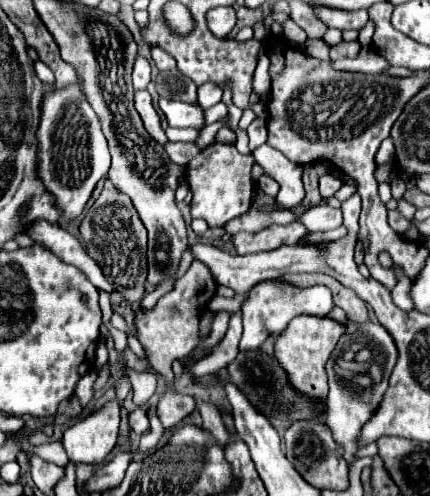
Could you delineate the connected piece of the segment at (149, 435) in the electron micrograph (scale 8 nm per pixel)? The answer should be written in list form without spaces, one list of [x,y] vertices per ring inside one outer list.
[[[152,414],[152,416],[148,416],[150,418],[150,432],[146,432],[144,436],[142,436],[142,444],[140,444],[140,454],[146,454],[146,452],[152,452],[156,446],[158,446],[158,442],[160,442],[160,438],[162,438],[162,432],[164,432],[164,428],[162,428],[162,424],[160,424],[160,420],[158,420],[158,416],[156,414]]]

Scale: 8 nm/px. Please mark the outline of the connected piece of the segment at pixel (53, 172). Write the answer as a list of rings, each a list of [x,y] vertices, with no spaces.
[[[80,80],[66,88],[66,92],[50,92],[42,102],[42,124],[38,128],[40,140],[40,164],[38,172],[46,184],[48,192],[54,192],[62,212],[66,212],[66,222],[82,214],[94,186],[106,176],[110,168],[108,142],[100,130],[98,118],[86,98],[80,92]]]

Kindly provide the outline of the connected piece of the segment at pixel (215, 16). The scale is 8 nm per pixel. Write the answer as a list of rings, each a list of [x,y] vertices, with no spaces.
[[[222,6],[222,8],[212,8],[208,12],[208,26],[216,38],[226,38],[234,28],[234,24],[236,24],[234,8]]]

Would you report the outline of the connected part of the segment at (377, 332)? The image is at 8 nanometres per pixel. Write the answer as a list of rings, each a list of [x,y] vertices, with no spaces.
[[[346,322],[344,326],[346,334],[342,336],[342,340],[338,342],[338,346],[326,362],[330,394],[326,400],[324,424],[332,430],[336,444],[344,450],[348,466],[352,466],[358,452],[360,430],[382,402],[382,396],[388,388],[388,376],[392,374],[392,368],[398,360],[398,350],[394,338],[382,324]]]

